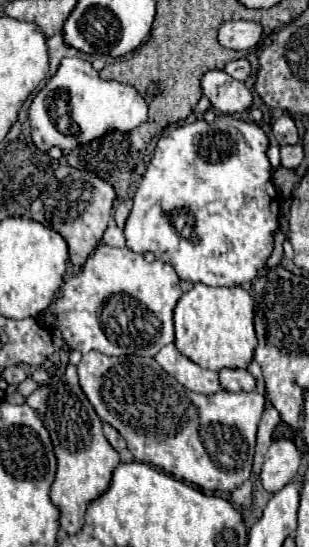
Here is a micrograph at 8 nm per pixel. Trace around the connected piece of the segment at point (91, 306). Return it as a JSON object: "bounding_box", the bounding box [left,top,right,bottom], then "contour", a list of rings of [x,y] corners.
{"bounding_box":[55,244,183,356],"contour":[[[99,244],[83,264],[81,272],[71,276],[61,286],[55,298],[57,326],[71,350],[99,350],[107,356],[155,356],[165,344],[171,344],[175,340],[173,308],[181,294],[183,292],[179,288],[179,276],[171,264],[163,260],[145,262],[143,254],[137,254],[129,248],[113,248],[107,244]]]}

